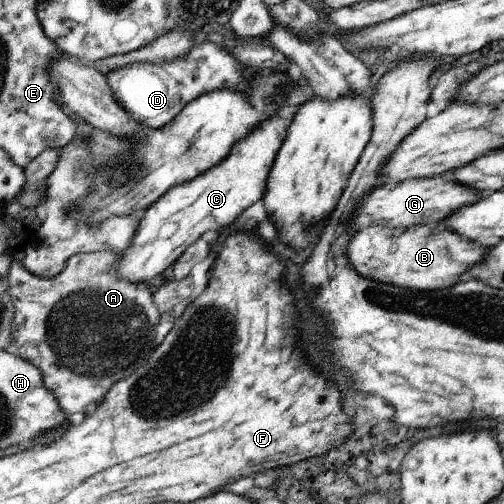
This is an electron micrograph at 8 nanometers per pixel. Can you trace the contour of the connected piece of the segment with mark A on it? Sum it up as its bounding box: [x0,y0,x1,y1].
[9,251,160,413]

